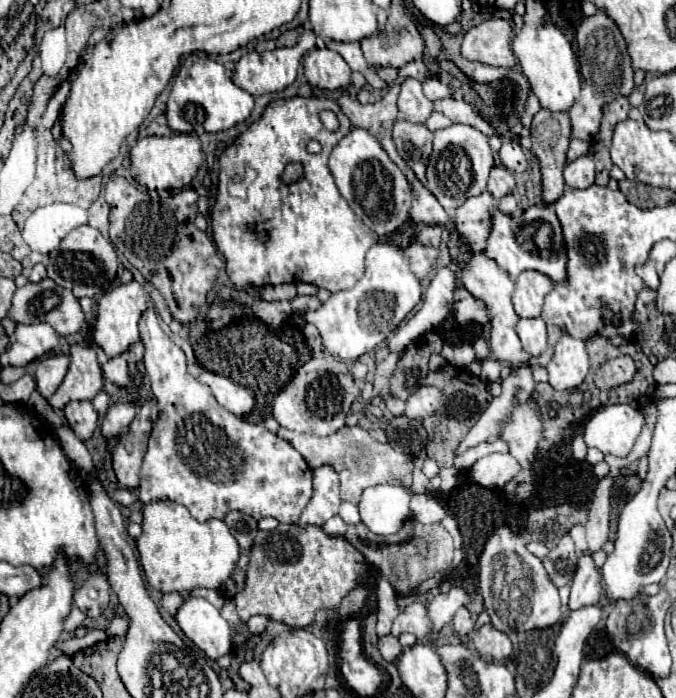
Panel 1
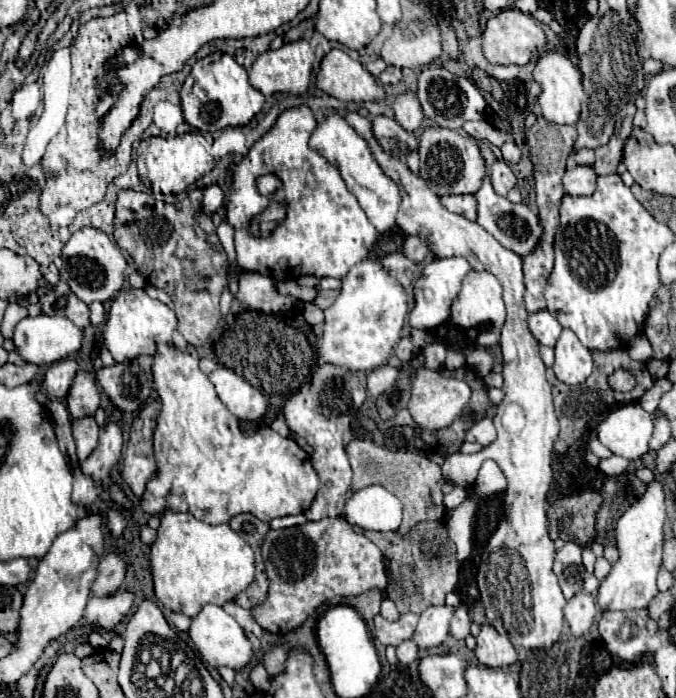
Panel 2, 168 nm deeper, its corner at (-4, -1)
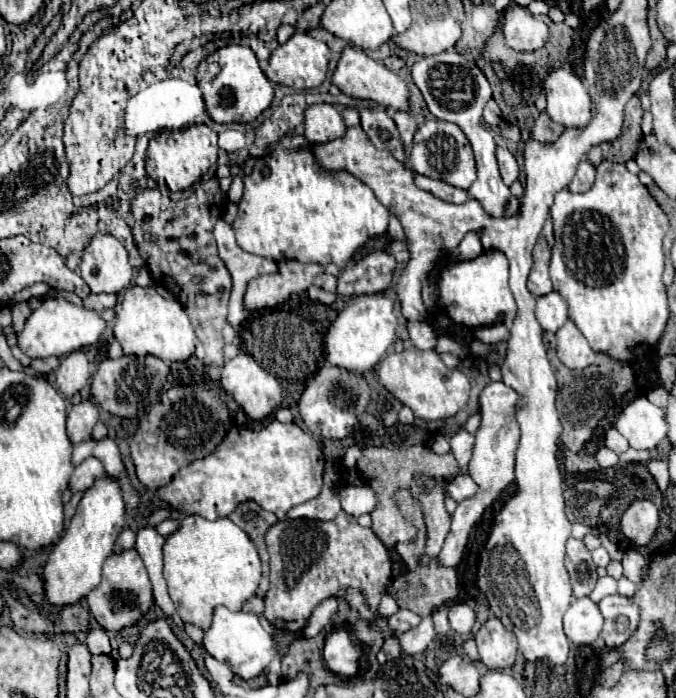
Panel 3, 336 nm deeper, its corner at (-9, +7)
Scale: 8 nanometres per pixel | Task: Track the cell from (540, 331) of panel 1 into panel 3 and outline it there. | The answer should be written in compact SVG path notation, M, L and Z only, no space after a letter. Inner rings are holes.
M550 292L538 298L536 318L546 332L556 332L568 320L566 300L558 292Z

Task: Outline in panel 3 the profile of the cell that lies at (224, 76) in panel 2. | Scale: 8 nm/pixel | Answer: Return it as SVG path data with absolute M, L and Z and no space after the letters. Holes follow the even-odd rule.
M232 44L216 50L200 62L196 80L200 82L200 90L204 94L210 118L220 124L252 122L270 106L274 98L274 88L266 74L260 70L256 54L248 46Z

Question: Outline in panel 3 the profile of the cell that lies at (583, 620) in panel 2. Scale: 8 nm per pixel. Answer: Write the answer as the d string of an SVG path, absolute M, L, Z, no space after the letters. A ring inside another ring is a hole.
M590 598L574 600L564 616L564 632L576 646L594 644L600 638L602 624L602 614Z

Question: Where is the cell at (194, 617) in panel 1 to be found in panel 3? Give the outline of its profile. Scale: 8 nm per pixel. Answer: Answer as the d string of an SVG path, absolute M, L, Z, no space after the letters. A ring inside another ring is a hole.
M218 606L214 612L212 626L204 632L204 648L208 654L212 654L218 662L224 662L232 668L232 672L244 680L256 678L262 674L270 660L276 656L274 648L274 636L268 634L260 620L250 612L232 612L224 606Z

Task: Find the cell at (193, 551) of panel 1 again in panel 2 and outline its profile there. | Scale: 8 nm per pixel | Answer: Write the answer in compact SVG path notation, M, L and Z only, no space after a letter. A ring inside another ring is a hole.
M183 512L161 514L161 526L157 528L157 540L151 544L149 564L157 600L165 608L191 618L203 604L223 606L231 602L255 578L253 550L229 524L211 526Z

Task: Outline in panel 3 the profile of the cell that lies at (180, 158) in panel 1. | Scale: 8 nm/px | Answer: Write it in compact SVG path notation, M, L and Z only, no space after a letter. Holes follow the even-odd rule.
M196 124L184 130L162 130L150 140L148 164L145 169L148 176L154 180L157 176L162 176L172 192L186 190L194 182L198 182L212 164L216 164L218 148L218 135L206 124Z

